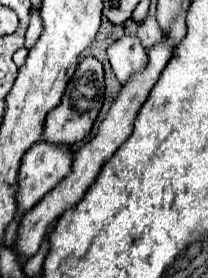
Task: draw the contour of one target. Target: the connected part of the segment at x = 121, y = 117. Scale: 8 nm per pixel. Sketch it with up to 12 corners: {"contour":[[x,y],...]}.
{"contour":[[168,41],[122,87],[96,137],[18,229],[20,255],[40,249],[50,225],[86,195],[104,161],[130,137],[140,107],[168,65]]}

